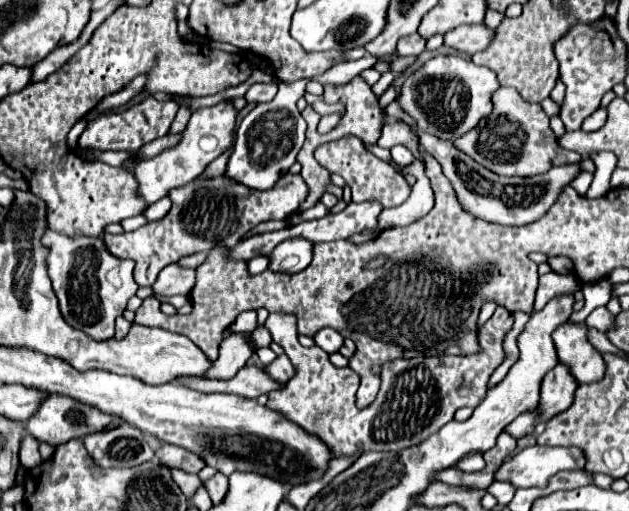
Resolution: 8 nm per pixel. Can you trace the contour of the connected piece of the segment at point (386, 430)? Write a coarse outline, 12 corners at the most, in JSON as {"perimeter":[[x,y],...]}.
{"perimeter":[[497,306],[479,352],[389,360],[375,404],[359,376],[269,314],[295,376],[267,408],[333,456],[401,450],[477,408],[513,314]]}

